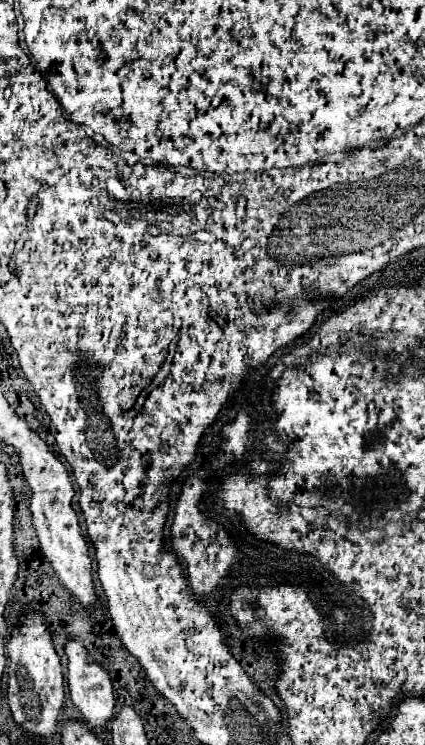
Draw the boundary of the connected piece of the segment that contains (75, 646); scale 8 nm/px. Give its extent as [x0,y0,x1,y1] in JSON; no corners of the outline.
[65,640,115,728]

